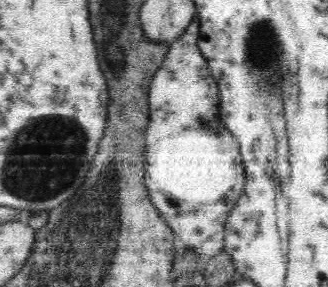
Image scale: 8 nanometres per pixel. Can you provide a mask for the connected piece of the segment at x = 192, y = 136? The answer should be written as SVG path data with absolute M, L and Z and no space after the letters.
M198 16L187 26L179 39L172 41L162 67L150 84L150 125L146 130L145 180L150 201L170 226L177 243L201 256L211 258L223 251L225 223L245 188L245 165L237 137L226 129L220 119L219 87L210 73L206 58L198 47L200 24Z

